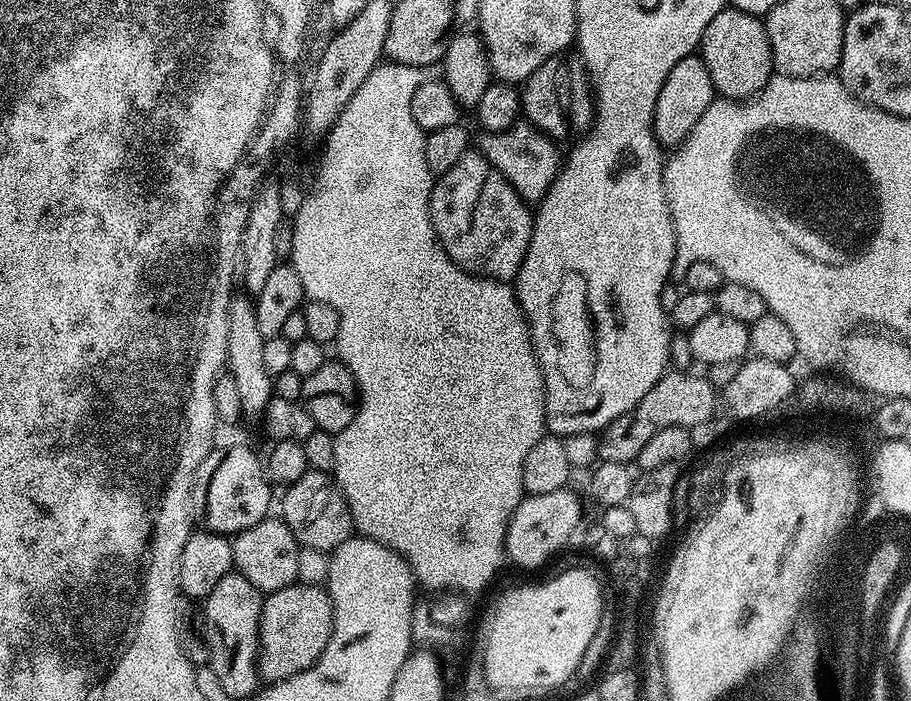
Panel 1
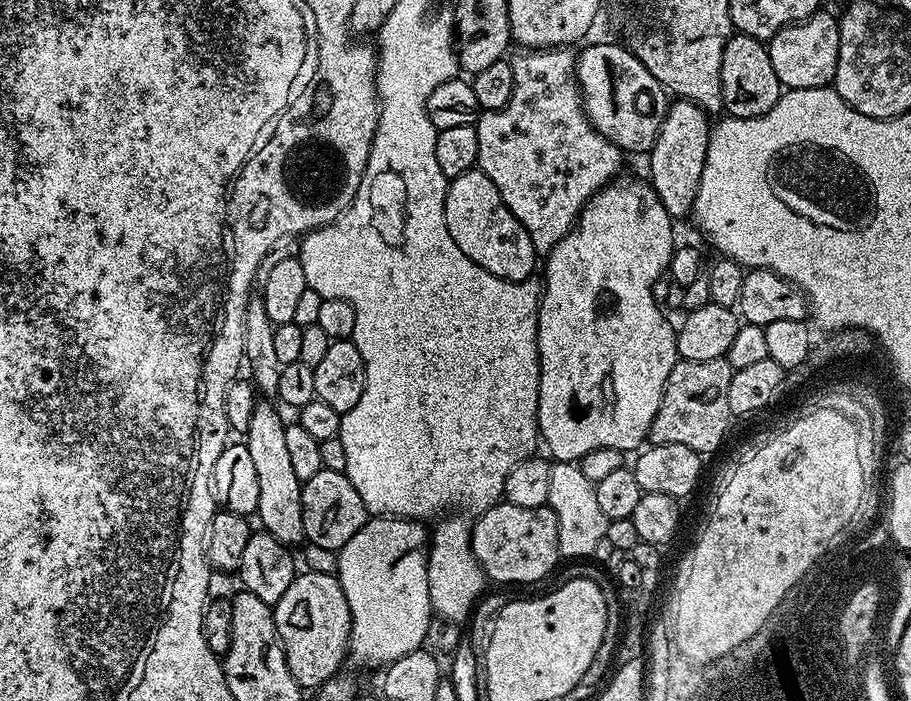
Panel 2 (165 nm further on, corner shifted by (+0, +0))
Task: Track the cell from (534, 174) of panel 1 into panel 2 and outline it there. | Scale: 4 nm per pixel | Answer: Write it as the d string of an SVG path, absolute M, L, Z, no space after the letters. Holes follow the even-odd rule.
M568 46L517 51L517 56L513 55L511 57L512 69L514 70L514 94L510 94L510 102L506 102L506 106L502 106L502 110L481 111L475 122L476 133L478 134L477 165L480 171L486 174L486 178L490 178L490 182L494 182L494 186L498 186L498 194L502 194L502 202L506 202L510 214L514 214L514 218L518 218L518 222L522 222L522 226L530 234L530 242L536 248L537 253L540 254L548 253L551 248L558 246L558 242L562 242L565 234L579 220L580 211L584 209L588 199L595 192L600 191L605 184L609 183L621 171L621 169L619 170L620 163L626 160L625 153L621 152L618 146L610 143L605 136L598 134L598 130L592 128L588 117L584 115L584 105L580 103L580 90L576 83L577 53L572 51L573 49Z

